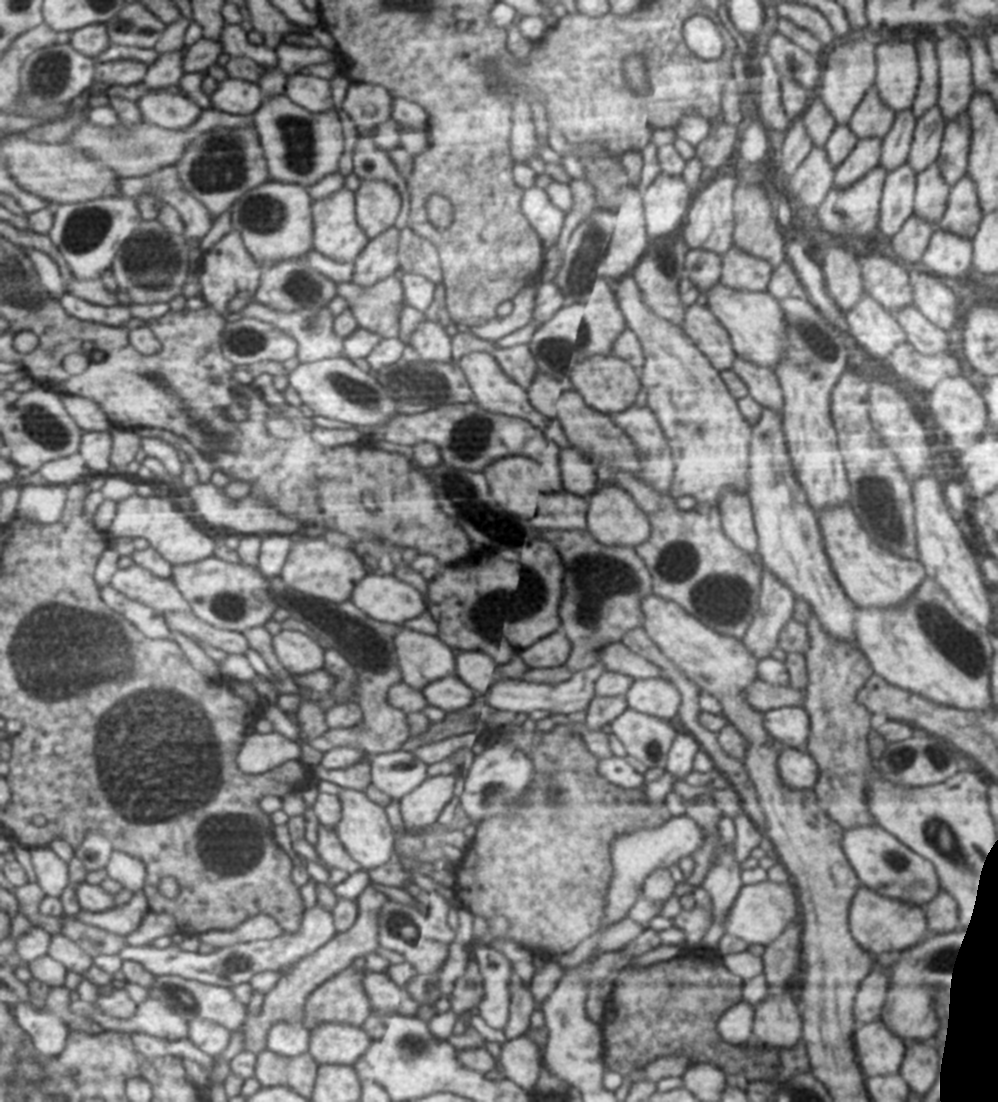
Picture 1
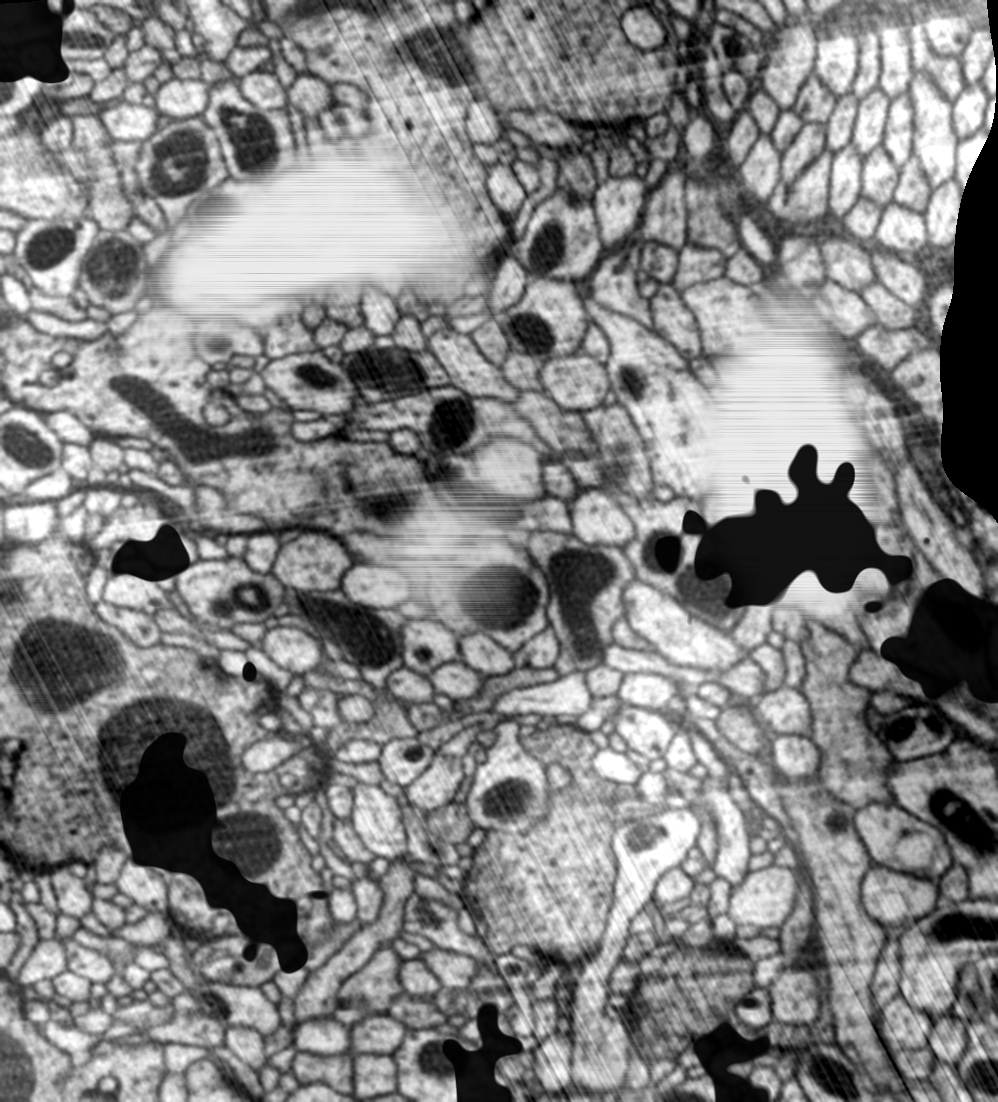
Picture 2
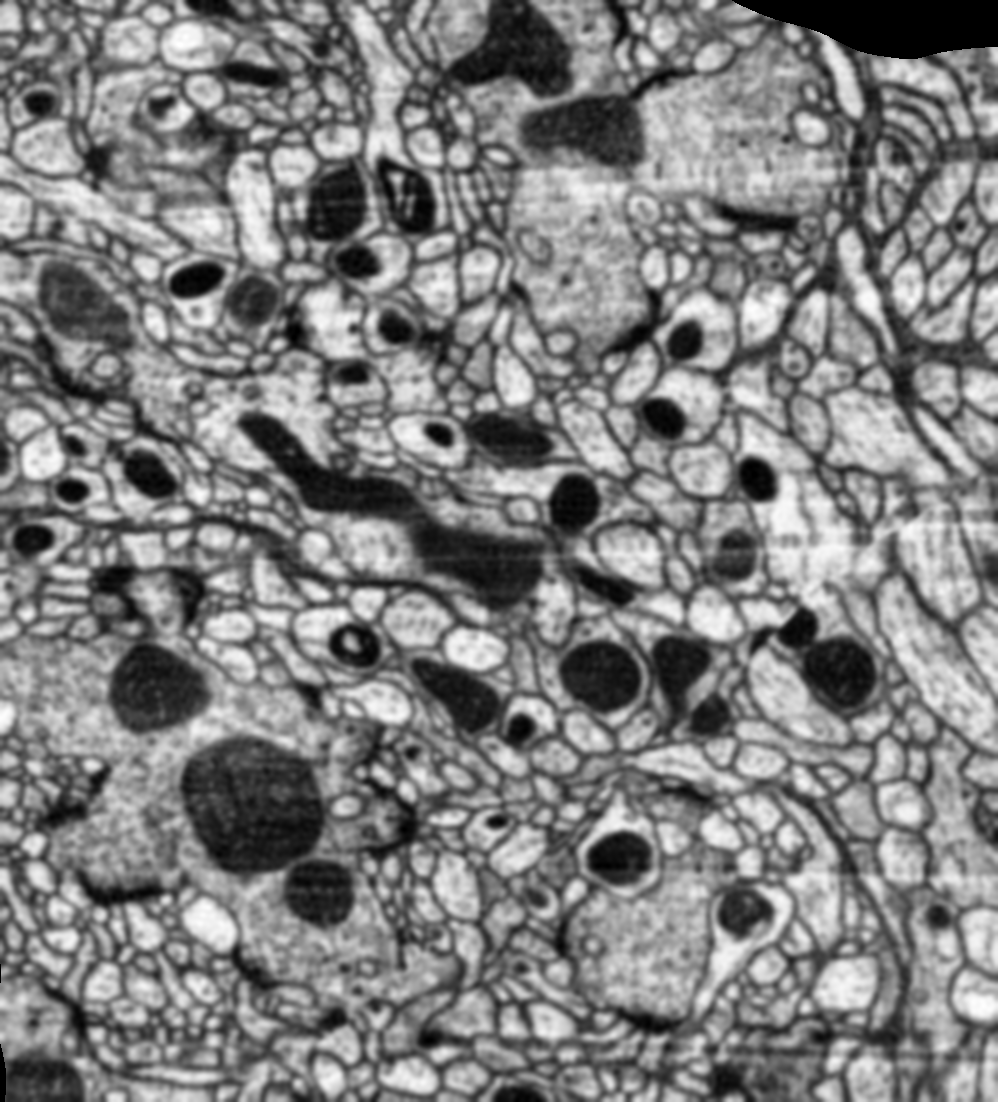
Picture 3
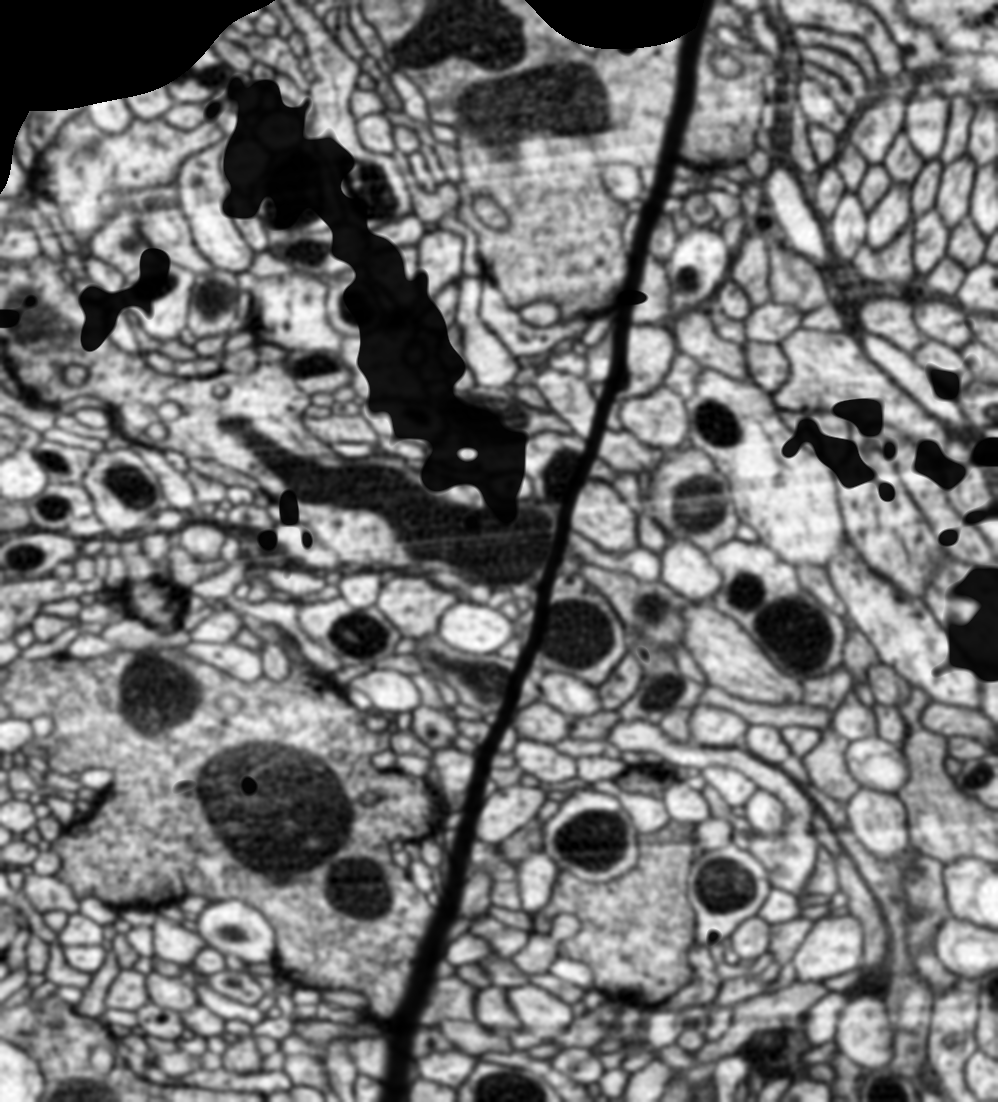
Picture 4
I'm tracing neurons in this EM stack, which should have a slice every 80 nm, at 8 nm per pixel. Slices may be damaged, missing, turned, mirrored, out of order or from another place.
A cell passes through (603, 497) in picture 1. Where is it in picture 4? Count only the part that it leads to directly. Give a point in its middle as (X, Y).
(688, 570)

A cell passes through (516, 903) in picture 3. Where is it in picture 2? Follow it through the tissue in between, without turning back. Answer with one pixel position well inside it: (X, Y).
(318, 999)

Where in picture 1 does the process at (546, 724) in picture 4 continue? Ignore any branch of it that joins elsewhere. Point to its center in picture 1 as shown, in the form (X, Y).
(450, 694)

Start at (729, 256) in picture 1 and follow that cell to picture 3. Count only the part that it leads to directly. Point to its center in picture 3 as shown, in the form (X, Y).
(828, 375)

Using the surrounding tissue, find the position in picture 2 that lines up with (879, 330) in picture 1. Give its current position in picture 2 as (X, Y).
(841, 306)

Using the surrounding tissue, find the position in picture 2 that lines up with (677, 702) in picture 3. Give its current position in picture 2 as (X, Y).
(579, 615)

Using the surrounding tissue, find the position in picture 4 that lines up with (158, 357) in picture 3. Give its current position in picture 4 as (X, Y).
(123, 365)

